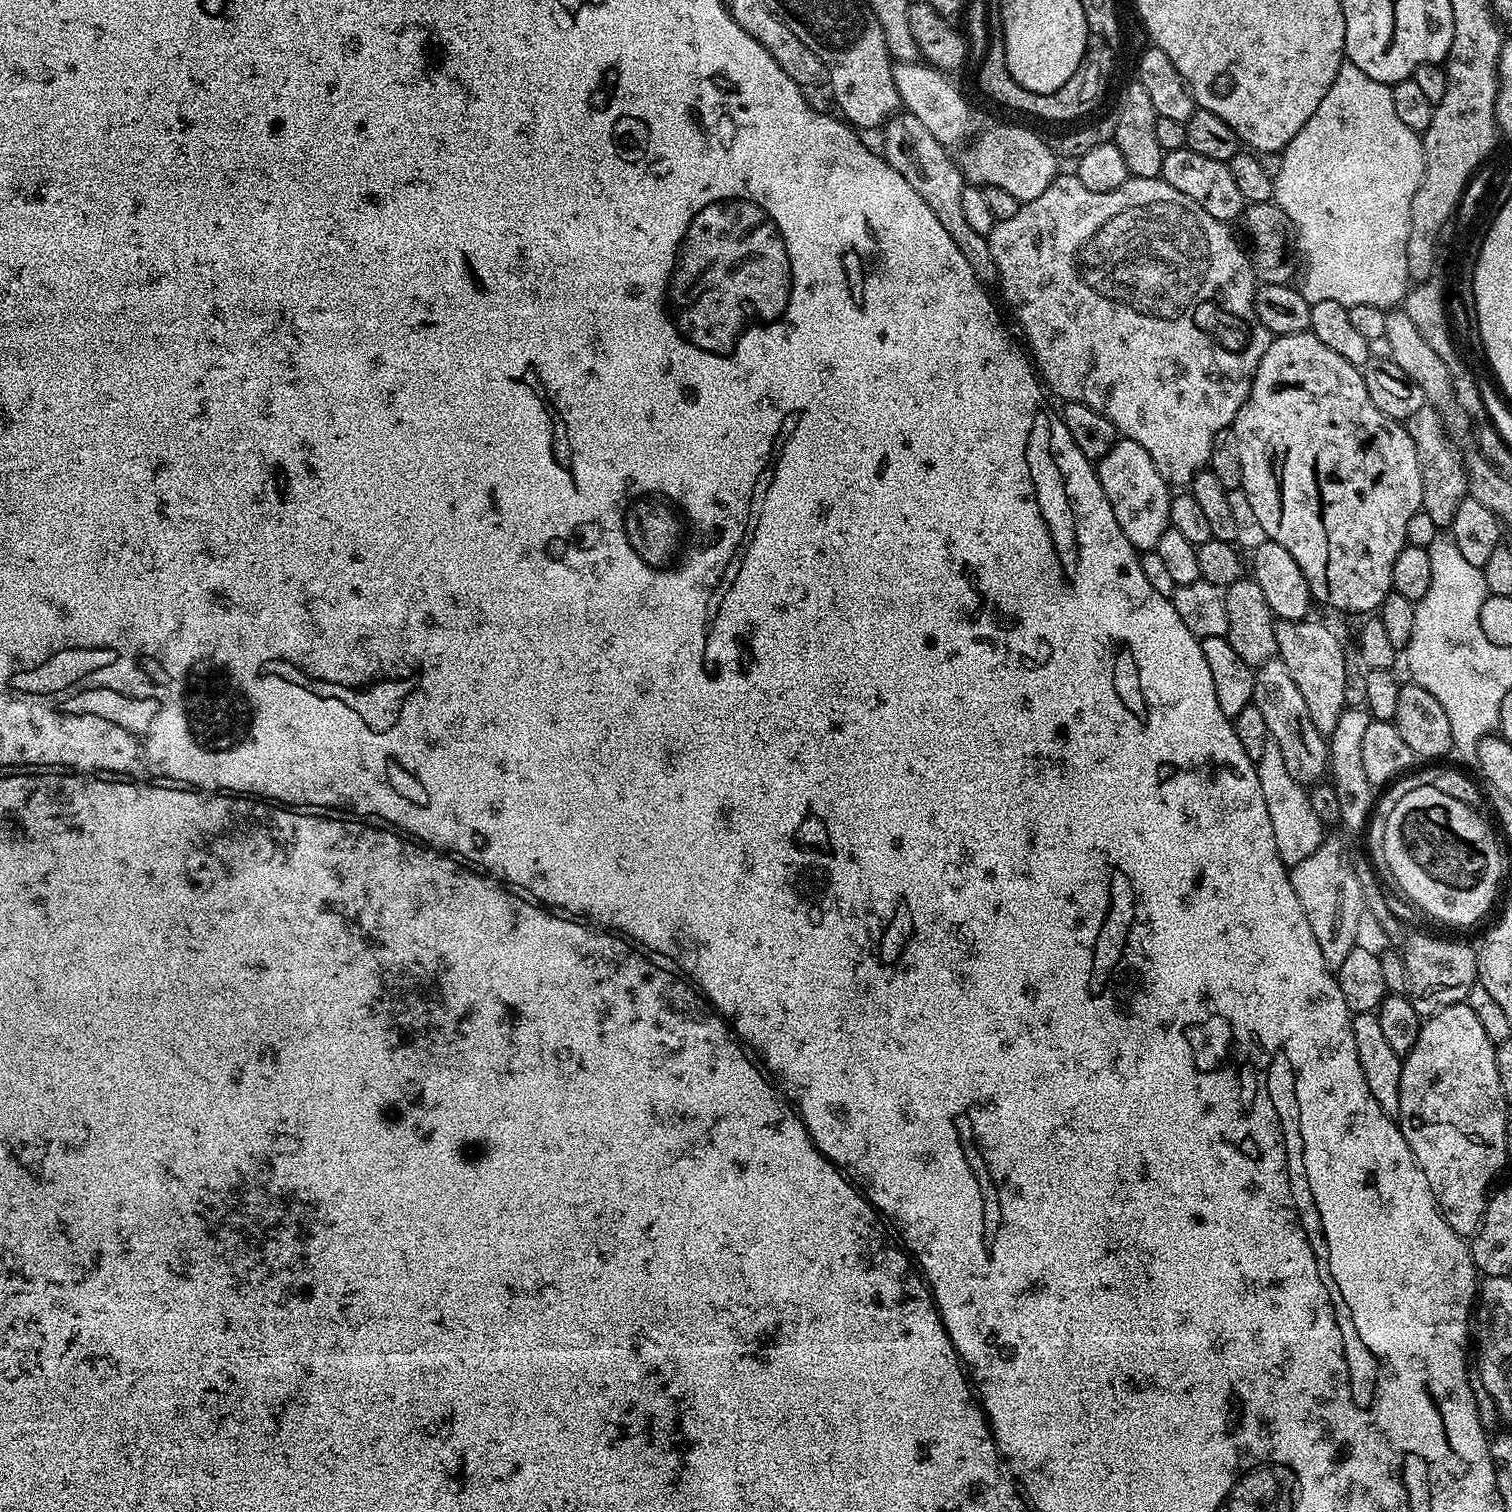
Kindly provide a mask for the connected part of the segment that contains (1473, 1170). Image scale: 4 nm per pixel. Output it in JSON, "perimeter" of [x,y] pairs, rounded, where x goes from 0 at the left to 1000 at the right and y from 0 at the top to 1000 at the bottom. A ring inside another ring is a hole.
{"perimeter":[[[970,663],[960,664],[956,665],[951,671],[944,673],[939,678],[938,689],[928,699],[929,704],[927,705],[927,716],[926,716],[926,737],[925,743],[926,749],[930,753],[935,766],[938,769],[939,773],[943,776],[943,782],[946,782],[946,787],[948,790],[950,796],[952,798],[952,802],[956,806],[956,808],[964,815],[964,817],[973,819],[976,817],[979,807],[981,804],[981,797],[985,786],[987,785],[987,780],[992,775],[992,772],[997,767],[999,767],[999,763],[996,761],[996,734],[999,731],[998,728],[995,727],[993,724],[993,716],[991,716],[991,705],[989,704],[989,691],[980,681],[980,676],[978,676],[975,668],[972,668]]]}

